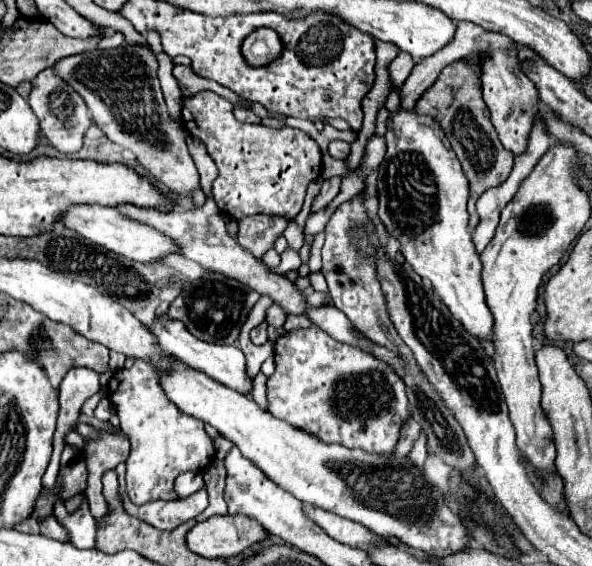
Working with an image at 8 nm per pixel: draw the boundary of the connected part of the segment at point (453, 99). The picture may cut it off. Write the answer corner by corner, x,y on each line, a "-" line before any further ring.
466,59
454,61
452,65
442,69
438,79
422,93
422,97
416,103
416,113
430,115
434,121
440,123
442,131
446,133
452,145
452,151
456,153
458,161
464,167
464,173
470,181
468,211
470,211
470,229
474,231
480,223
480,217
474,207
476,199
484,193
484,189
500,185
514,165
514,155
498,141
498,133
490,121
490,111
482,101
480,73

